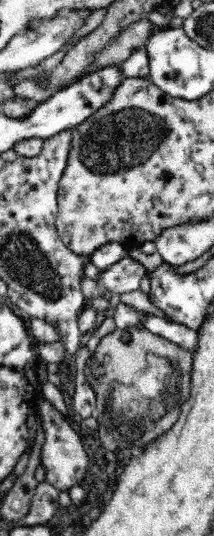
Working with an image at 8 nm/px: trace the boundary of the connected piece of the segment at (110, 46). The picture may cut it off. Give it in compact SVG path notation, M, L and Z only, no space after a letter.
M146 19L134 21L121 28L105 47L101 47L101 51L93 53L90 64L71 82L79 81L105 67L120 65L134 49L139 47L143 49L155 31L157 31L157 26Z

